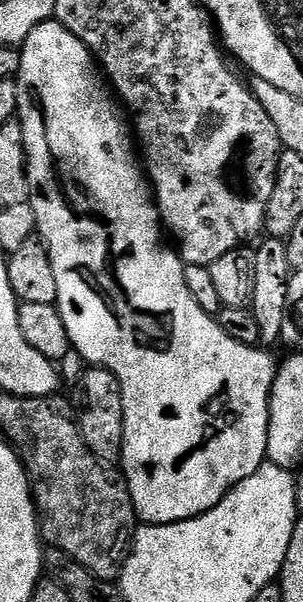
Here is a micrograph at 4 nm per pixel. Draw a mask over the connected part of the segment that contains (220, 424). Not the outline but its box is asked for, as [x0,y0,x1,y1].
[17,21,277,527]

